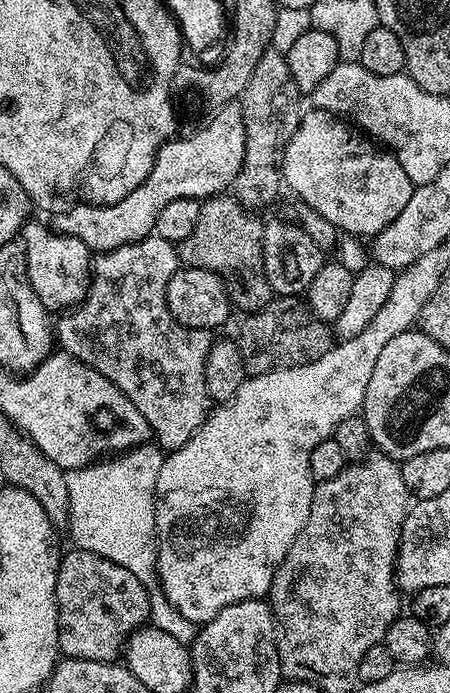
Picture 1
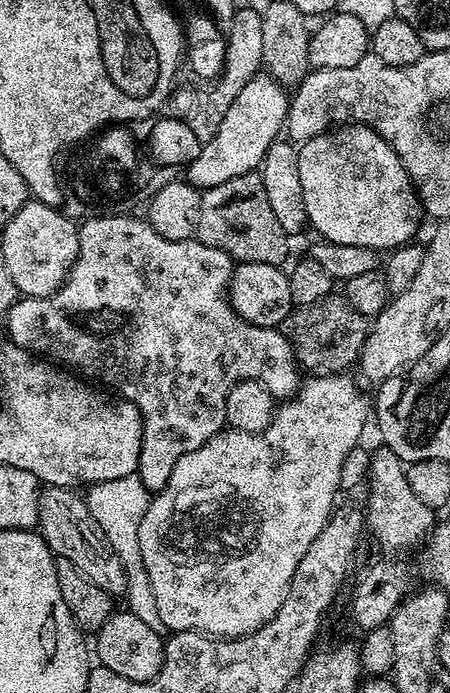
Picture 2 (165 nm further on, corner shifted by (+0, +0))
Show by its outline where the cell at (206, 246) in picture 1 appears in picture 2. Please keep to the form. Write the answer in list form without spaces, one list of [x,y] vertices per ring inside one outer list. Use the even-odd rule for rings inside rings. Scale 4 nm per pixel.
[[[255,171],[230,178],[230,182],[222,182],[203,193],[195,239],[222,250],[236,262],[280,266],[288,256],[290,236],[278,226],[278,218],[270,210],[270,198],[266,198],[266,186],[262,186],[259,171]]]

